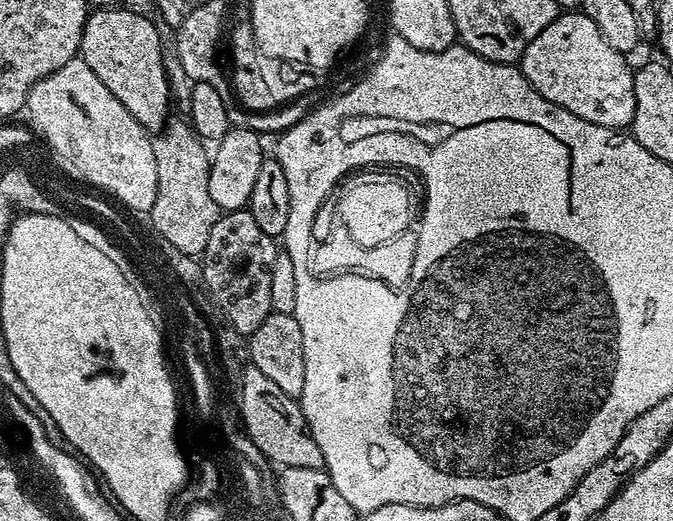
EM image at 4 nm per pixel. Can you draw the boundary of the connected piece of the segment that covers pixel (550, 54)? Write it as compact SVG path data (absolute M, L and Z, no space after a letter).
M568 10L557 16L554 22L550 22L550 26L546 26L546 30L542 30L542 34L538 34L538 38L534 38L534 42L530 42L530 46L526 46L524 55L518 61L518 67L532 83L534 90L538 90L542 98L554 102L554 106L562 106L570 110L570 114L578 114L578 118L586 122L624 130L632 123L636 105L632 77L634 68L633 65L628 65L628 60L625 53L614 50L614 46L610 46L610 42L602 38L598 26L594 26L594 22L586 18L584 11Z

